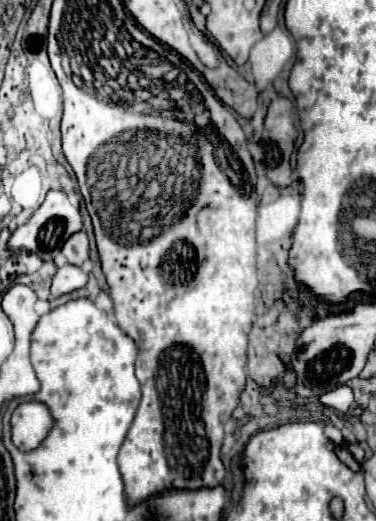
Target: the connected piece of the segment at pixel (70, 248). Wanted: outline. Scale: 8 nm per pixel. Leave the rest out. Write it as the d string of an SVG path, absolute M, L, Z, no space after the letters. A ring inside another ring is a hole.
M84 231L74 233L62 247L62 253L68 263L82 265L88 259L88 237Z

